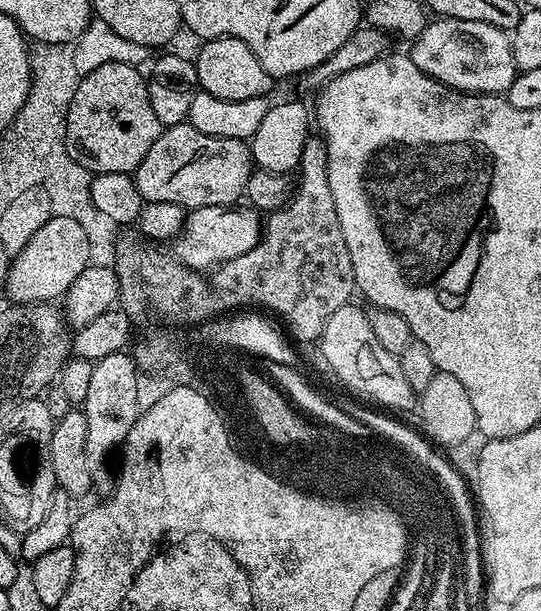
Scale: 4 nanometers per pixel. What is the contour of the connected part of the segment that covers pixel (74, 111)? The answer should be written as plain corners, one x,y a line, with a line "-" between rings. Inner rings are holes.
111,62
102,64
102,68
94,68
94,72
81,77
78,88
74,92
74,100
70,100
68,113
68,147
72,159
79,163
85,171
105,174
106,172
122,172
132,174
140,161
150,152
150,144
158,140
161,124
158,116
154,116
154,107
150,105
148,83
145,75
130,64

